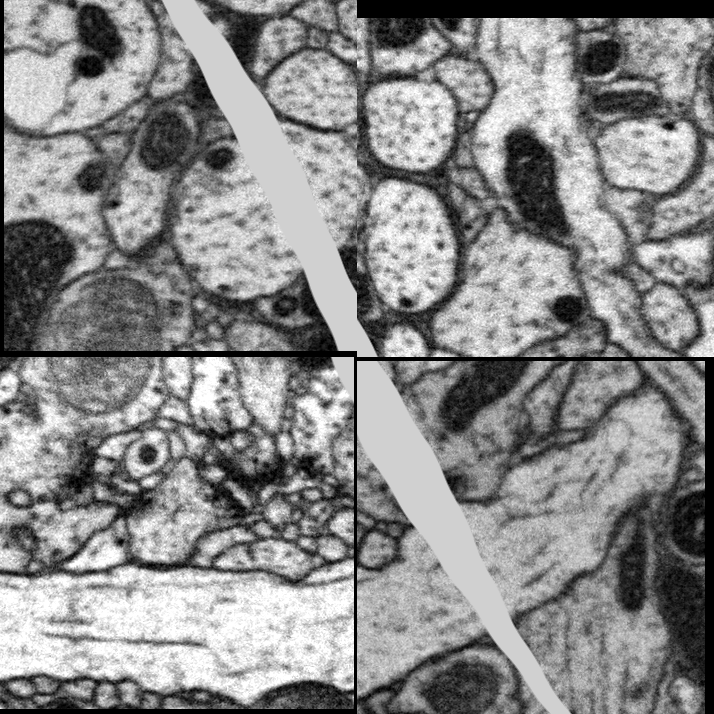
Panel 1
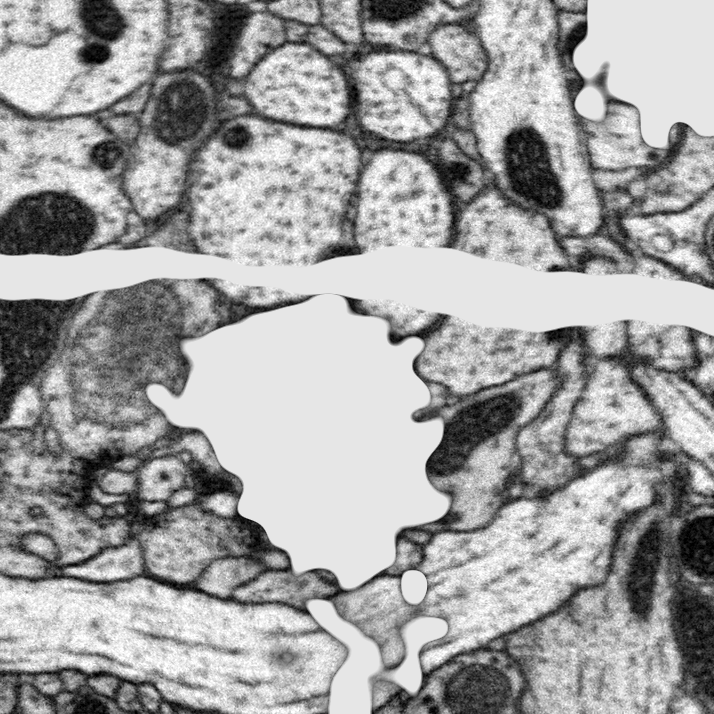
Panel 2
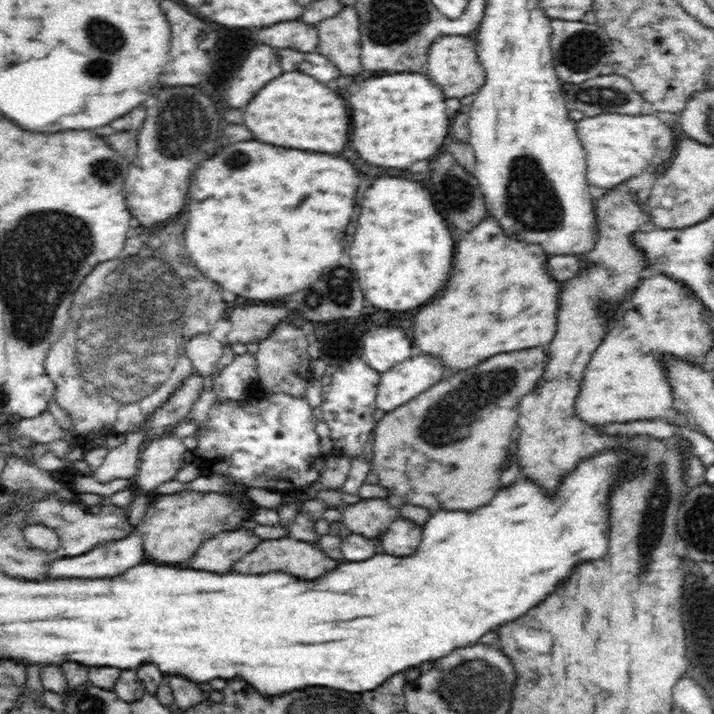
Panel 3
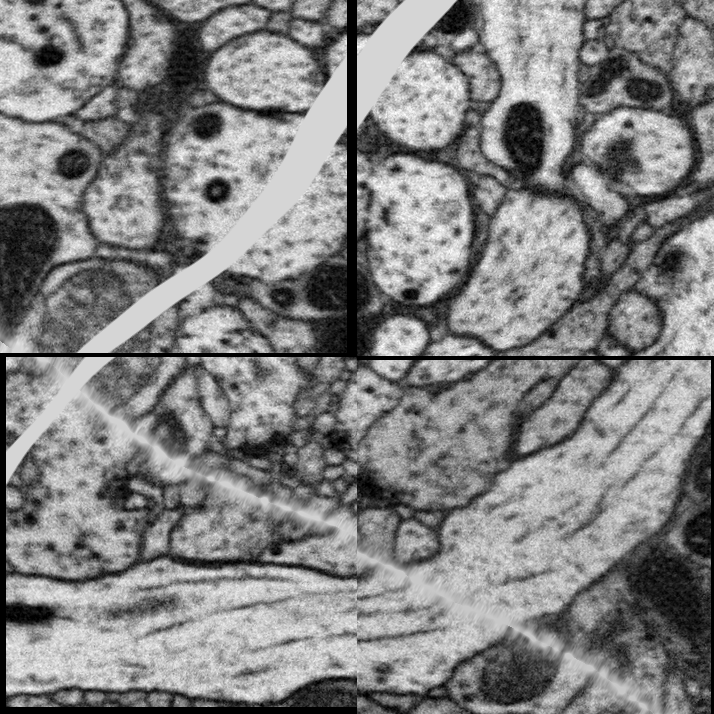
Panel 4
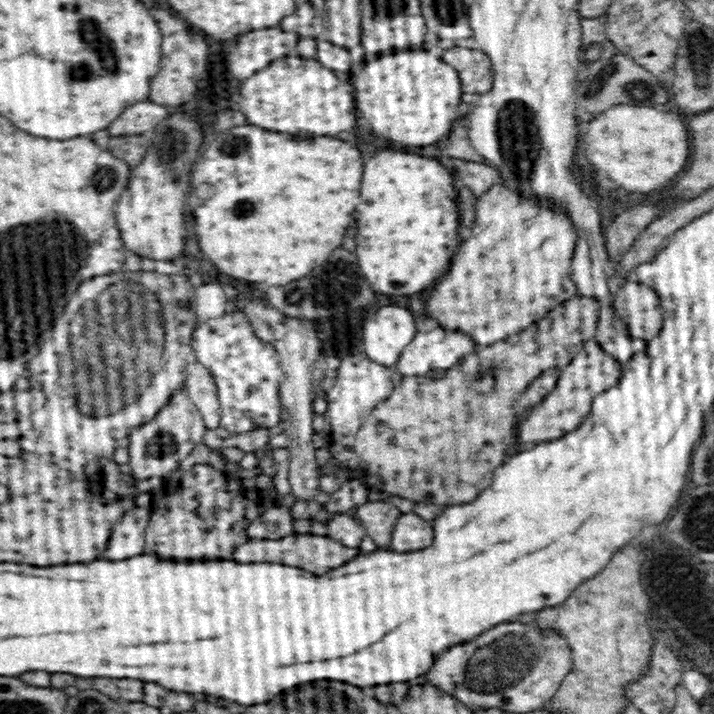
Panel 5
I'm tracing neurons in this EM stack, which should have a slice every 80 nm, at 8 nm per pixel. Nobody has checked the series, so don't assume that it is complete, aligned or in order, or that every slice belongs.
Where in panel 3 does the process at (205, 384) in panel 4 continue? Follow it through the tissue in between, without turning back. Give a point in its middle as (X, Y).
(204, 352)

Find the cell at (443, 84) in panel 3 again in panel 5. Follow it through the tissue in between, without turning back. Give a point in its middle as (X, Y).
(474, 67)

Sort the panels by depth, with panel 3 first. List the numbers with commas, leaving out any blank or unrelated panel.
3, 2, 1, 5, 4

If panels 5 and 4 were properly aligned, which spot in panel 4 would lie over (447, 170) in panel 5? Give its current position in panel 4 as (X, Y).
(459, 183)

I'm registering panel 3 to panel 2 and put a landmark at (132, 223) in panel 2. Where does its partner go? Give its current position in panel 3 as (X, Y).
(131, 240)

